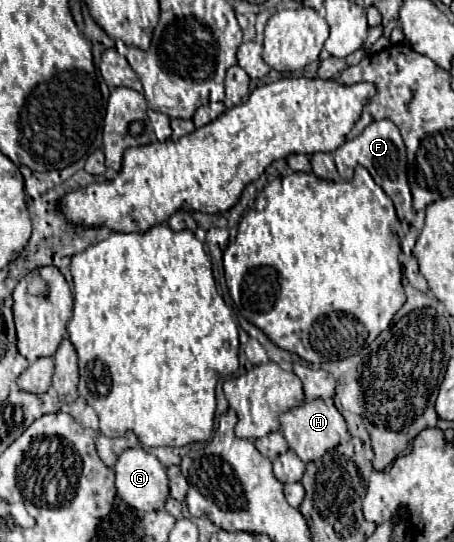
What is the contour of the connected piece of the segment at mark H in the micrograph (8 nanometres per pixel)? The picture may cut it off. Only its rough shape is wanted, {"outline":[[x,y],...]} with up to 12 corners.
{"outline":[[333,398],[281,413],[281,433],[305,463],[351,440]]}

